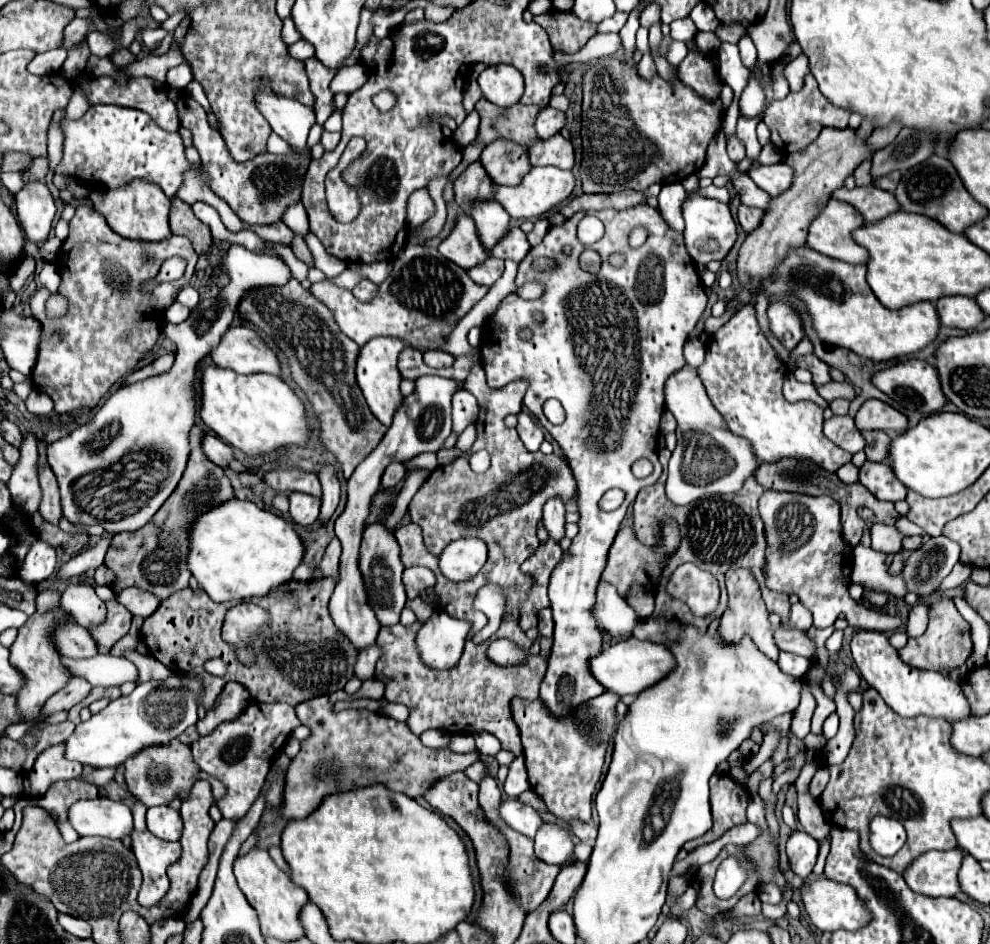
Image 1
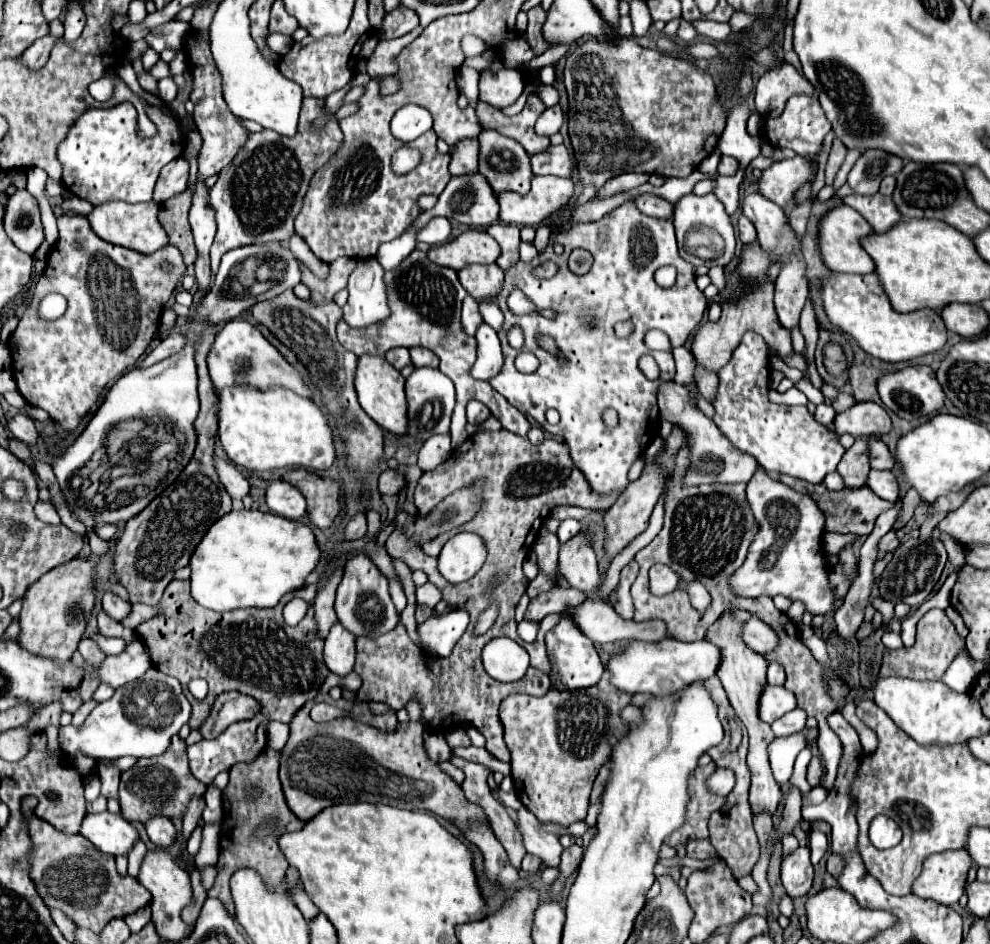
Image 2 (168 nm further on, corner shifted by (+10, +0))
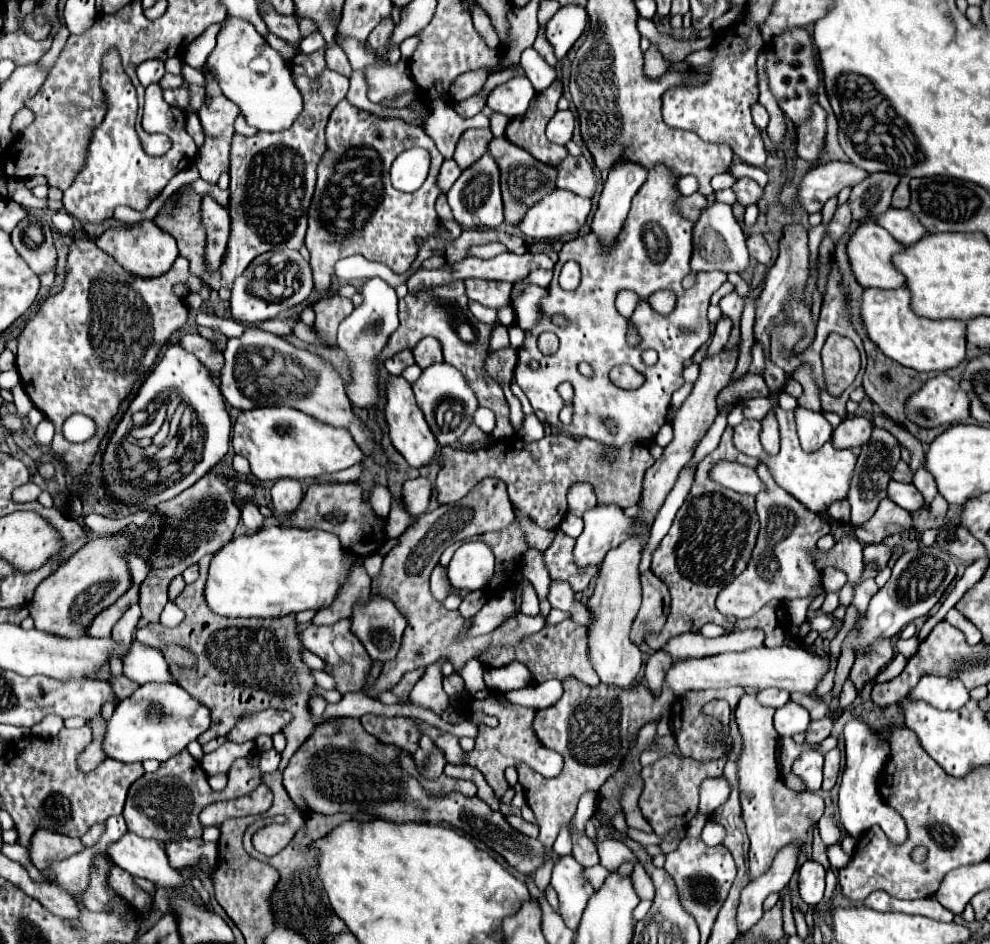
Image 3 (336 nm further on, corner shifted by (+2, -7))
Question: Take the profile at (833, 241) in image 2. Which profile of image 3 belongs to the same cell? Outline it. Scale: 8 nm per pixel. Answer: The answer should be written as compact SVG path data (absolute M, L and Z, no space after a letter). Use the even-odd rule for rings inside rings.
M873 221L863 223L853 233L853 237L847 245L847 255L851 259L853 273L855 273L857 281L863 287L879 287L879 289L899 289L905 285L905 277L891 263L893 255L899 251L903 251L903 245L899 245L899 241L895 241L889 231L885 231L881 225L873 223Z

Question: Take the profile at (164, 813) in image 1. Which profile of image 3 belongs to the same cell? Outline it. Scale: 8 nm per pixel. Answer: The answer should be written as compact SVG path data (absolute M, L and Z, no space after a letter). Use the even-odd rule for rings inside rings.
M183 839L165 845L169 863L173 869L199 869L199 861L207 859L207 873L211 875L215 867L217 847L215 843L205 843L203 839Z

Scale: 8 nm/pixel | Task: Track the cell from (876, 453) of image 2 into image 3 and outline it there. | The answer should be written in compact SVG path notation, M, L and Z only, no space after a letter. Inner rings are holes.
M899 461L897 467L895 467L895 471L893 471L893 479L901 481L901 483L911 483L911 479L913 479L911 467L905 461Z

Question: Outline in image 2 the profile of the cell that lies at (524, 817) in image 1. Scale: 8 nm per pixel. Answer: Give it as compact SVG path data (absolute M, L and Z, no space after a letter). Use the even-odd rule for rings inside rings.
M521 806L517 810L515 824L521 832L527 852L539 856L543 860L543 864L547 864L547 866L559 864L559 856L563 852L563 846L559 844L559 838L555 834L545 832L541 828L541 822L537 820L537 816L533 812L529 812L525 806Z

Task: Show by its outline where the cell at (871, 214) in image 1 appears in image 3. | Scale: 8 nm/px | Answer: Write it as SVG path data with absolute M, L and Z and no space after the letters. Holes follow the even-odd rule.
M889 207L883 215L877 217L877 223L887 229L901 245L909 247L923 235L927 235L927 229L919 225L919 219L909 209L893 209Z

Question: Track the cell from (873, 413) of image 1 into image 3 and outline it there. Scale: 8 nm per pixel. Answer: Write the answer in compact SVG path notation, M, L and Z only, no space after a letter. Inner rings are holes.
M853 417L853 419L843 419L837 429L833 429L831 443L835 449L851 449L857 445L863 445L871 437L871 421L865 417Z

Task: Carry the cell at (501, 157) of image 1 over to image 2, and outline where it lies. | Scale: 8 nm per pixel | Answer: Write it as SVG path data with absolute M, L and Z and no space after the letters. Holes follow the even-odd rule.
M495 130L479 134L479 174L487 178L495 194L503 190L527 192L531 182L531 164L527 152L511 138Z

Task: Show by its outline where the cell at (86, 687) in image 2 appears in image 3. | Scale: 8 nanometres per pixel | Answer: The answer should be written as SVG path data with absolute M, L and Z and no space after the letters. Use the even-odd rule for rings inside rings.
M117 677L117 679L109 679L109 683L111 683L111 687L113 687L113 691L117 693L117 697L119 699L125 699L125 697L129 697L135 689L137 689L137 685L135 685L135 681L131 681L131 679L127 679L127 677Z

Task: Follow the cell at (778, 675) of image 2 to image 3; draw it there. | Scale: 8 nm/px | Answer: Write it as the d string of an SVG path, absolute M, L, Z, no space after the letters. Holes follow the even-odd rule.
M765 689L765 691L759 691L757 697L759 697L759 703L761 703L761 705L773 707L773 709L779 709L781 705L785 705L785 703L789 701L787 691L779 691L779 689Z

